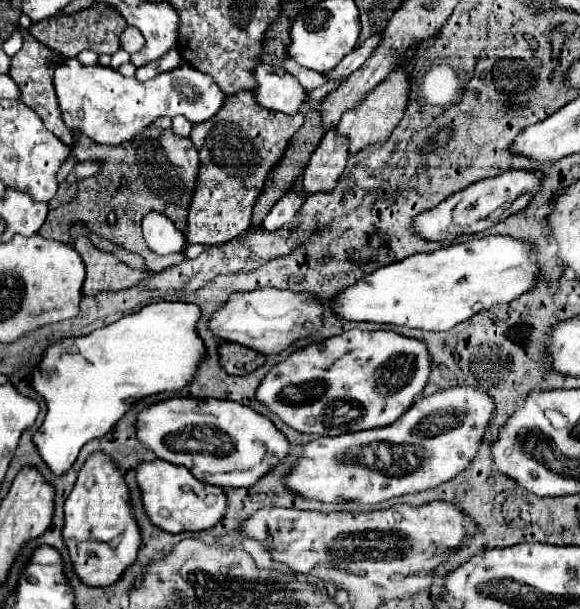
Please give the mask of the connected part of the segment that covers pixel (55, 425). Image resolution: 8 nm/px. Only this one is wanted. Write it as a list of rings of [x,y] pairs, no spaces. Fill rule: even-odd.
[[[153,303],[85,337],[71,337],[47,347],[31,379],[33,389],[47,399],[47,415],[43,425],[35,431],[33,441],[53,473],[65,473],[75,463],[79,449],[87,441],[109,433],[117,425],[119,417],[123,417],[127,409],[135,407],[139,399],[163,391],[181,391],[191,385],[191,373],[195,373],[195,369],[199,369],[199,361],[207,357],[207,347],[197,333],[199,319],[201,309],[193,303]]]

